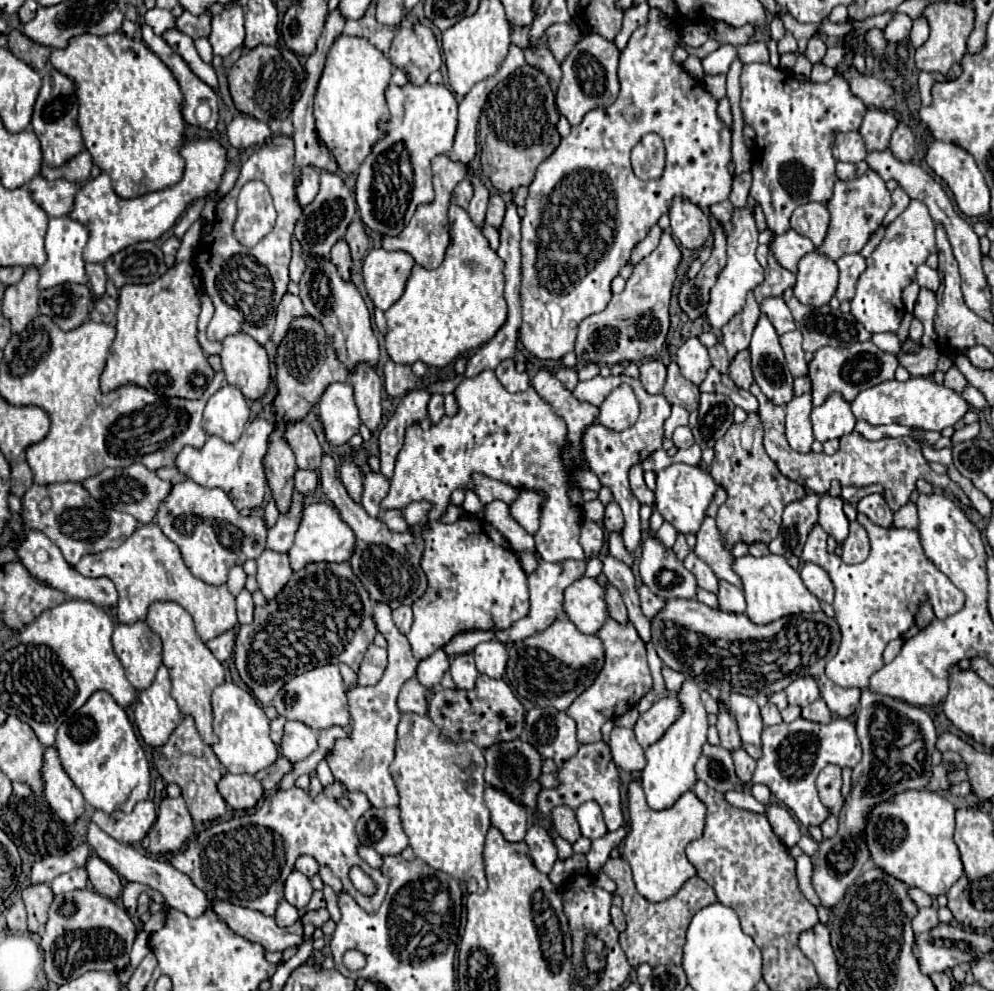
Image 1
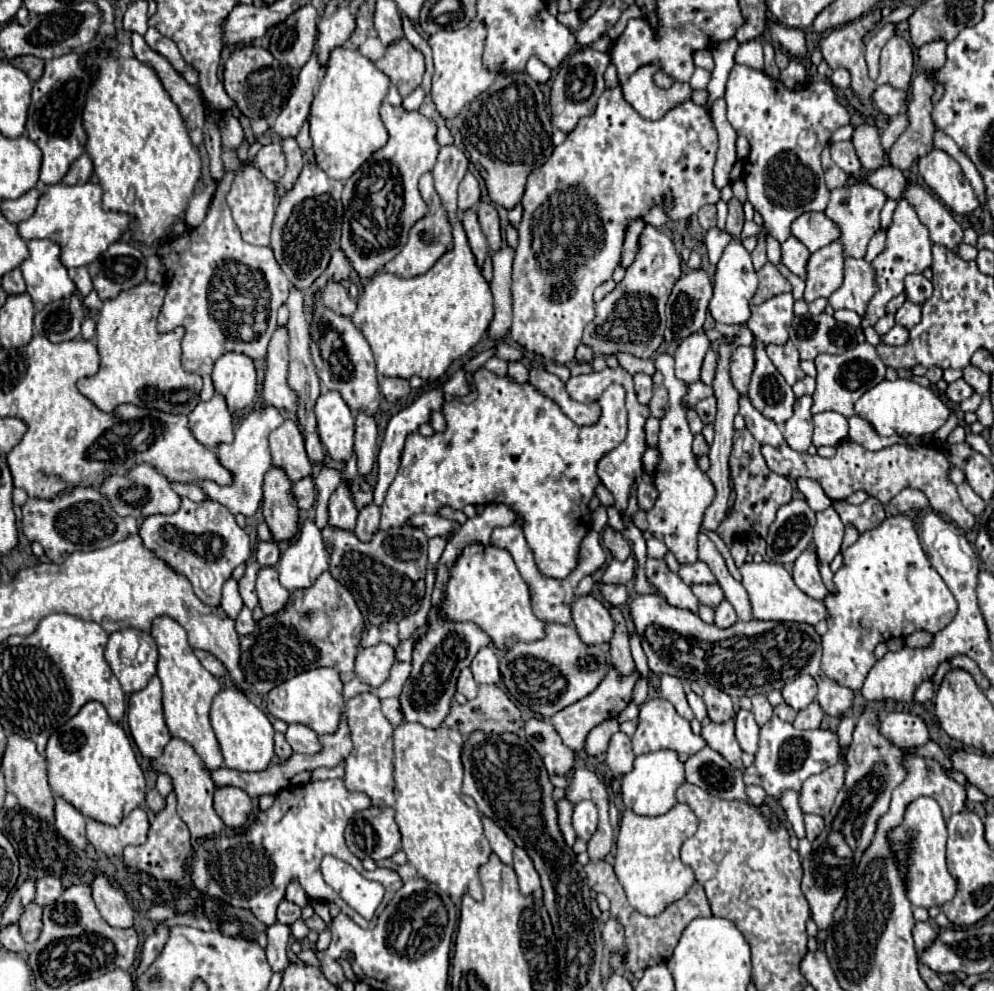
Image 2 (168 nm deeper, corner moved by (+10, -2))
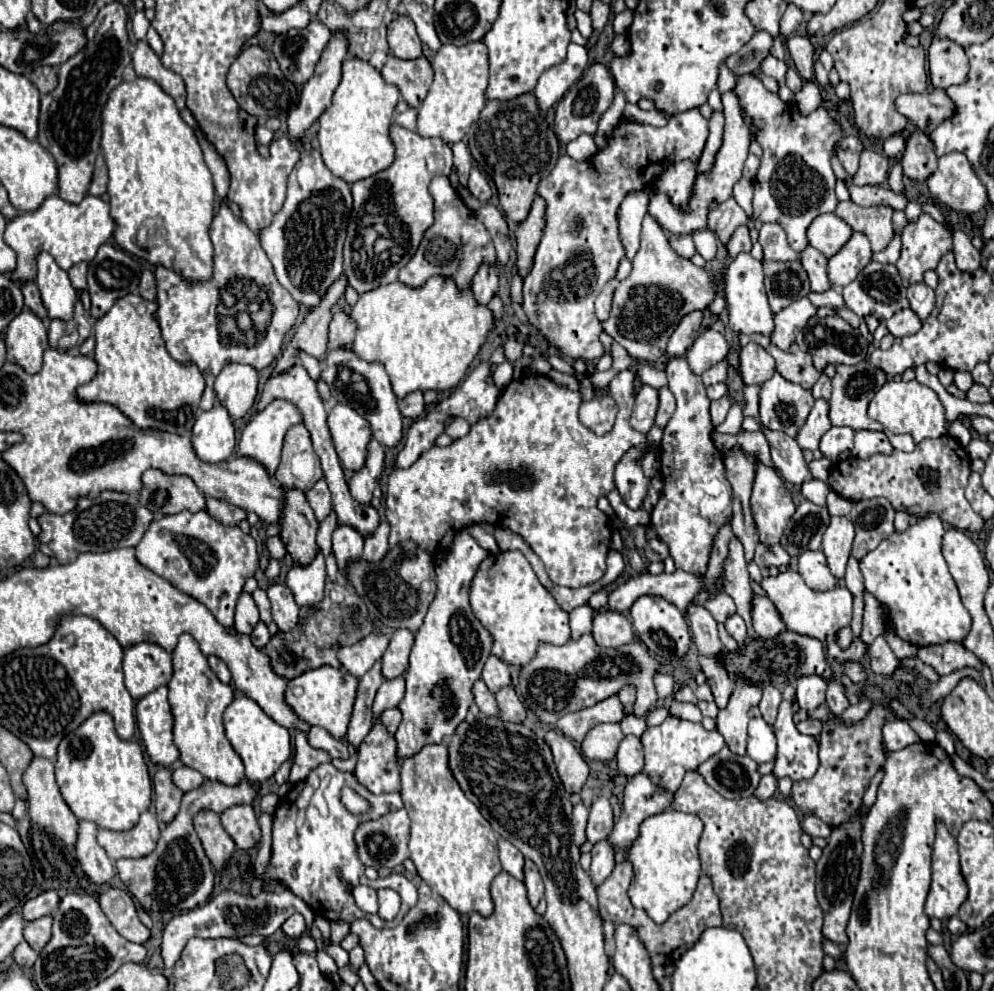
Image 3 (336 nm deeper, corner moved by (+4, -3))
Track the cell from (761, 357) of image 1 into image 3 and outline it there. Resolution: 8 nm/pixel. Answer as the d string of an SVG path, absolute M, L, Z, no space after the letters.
M778 371L760 387L760 423L768 429L796 437L810 413L810 407L814 405L812 393L798 387L798 383L782 379Z

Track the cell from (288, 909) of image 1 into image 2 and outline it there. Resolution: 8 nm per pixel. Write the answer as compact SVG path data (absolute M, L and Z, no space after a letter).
M280 922L272 924L268 928L268 946L266 946L266 958L272 968L272 972L282 972L284 966L288 966L288 942L290 942L290 926L284 926Z

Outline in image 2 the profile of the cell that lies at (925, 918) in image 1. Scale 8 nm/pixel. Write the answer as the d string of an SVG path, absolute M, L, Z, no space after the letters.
M916 922L914 926L914 942L916 950L926 950L936 940L936 932L928 922Z

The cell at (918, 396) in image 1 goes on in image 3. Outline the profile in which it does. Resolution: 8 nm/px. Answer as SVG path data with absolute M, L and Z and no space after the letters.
M902 379L888 381L870 401L868 417L882 423L882 427L888 429L890 433L912 435L916 443L920 443L922 439L940 437L946 433L946 429L944 429L944 423L946 423L944 405L940 403L938 395L930 387L920 385L918 381L902 381Z

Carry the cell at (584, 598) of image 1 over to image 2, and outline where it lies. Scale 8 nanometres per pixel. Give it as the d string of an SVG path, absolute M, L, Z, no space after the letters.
M584 596L574 600L572 618L584 644L610 642L614 634L614 620L608 608L604 608L594 596Z

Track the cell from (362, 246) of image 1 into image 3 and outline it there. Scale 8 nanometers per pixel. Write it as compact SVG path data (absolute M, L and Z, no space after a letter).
M342 273L332 285L330 291L326 291L326 295L322 295L318 307L312 307L310 313L306 315L306 319L302 321L302 325L298 325L290 345L284 349L274 373L280 373L288 367L292 367L298 361L296 355L296 347L300 347L302 351L310 353L312 357L316 357L318 361L324 359L324 353L328 349L328 323L332 317L332 305L338 303L338 299L344 295L348 283L346 283L346 275Z

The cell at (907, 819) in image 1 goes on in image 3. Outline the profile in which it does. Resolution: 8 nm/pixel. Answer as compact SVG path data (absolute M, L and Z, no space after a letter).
M940 819L936 821L936 841L934 841L931 859L932 880L930 893L928 893L928 899L926 899L926 913L928 913L928 917L938 917L940 921L946 921L946 919L950 919L952 915L958 913L958 907L968 897L968 887L966 887L964 877L960 873L956 839L948 833L946 825Z

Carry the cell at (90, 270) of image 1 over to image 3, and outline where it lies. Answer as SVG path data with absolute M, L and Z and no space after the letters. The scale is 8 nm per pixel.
M78 263L78 265L74 265L74 267L68 271L70 281L72 281L74 289L78 289L78 291L88 289L88 283L86 283L86 269L88 269L86 263Z

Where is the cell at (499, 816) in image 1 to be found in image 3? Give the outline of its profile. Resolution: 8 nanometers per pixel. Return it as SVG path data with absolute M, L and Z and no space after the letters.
M498 839L498 849L500 849L500 863L502 869L508 871L516 879L524 879L522 867L524 867L524 855L506 839Z

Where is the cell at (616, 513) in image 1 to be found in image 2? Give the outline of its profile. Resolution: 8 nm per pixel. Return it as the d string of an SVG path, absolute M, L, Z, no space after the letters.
M606 526L604 534L602 534L602 542L604 542L604 546L612 552L612 556L614 556L616 560L620 560L620 562L624 562L624 560L632 554L632 548L630 548L628 540L626 540L620 532L612 530L610 526Z

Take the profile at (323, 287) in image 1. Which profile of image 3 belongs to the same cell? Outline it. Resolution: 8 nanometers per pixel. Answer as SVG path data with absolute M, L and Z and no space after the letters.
M338 347L338 351L326 351L324 369L320 375L332 391L332 397L338 403L354 407L372 427L372 437L378 439L386 447L394 447L402 439L402 415L396 405L396 395L390 387L390 379L382 367L382 363L366 363L358 359L352 349Z

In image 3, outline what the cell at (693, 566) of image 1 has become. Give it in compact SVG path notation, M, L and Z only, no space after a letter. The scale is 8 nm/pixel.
M716 593L716 595L712 595L712 597L704 603L704 607L712 613L712 617L714 617L716 621L722 621L722 623L736 611L734 599L730 599L730 595L726 595L726 593Z

